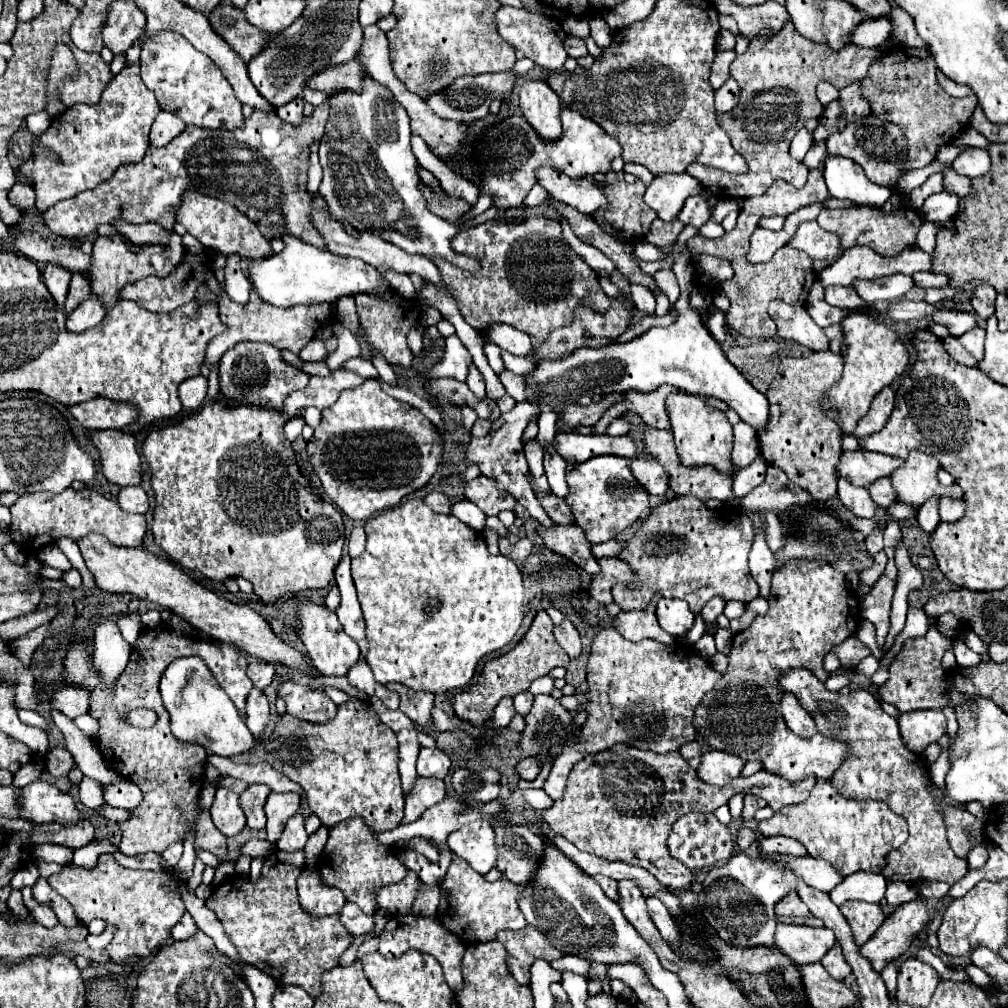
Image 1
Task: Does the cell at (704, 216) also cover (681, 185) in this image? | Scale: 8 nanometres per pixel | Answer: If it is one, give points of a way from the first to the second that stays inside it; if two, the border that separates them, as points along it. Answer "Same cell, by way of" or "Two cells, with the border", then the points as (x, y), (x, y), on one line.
Two cells, with the border (678, 217), (678, 214), (682, 211), (682, 208), (686, 203), (686, 200), (703, 191)

